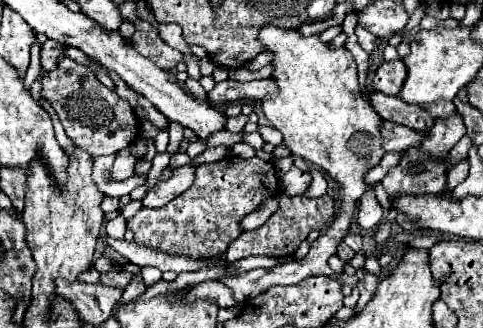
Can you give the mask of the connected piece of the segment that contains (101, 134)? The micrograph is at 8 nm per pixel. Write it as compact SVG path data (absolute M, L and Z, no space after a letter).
M60 57L56 69L44 73L40 95L50 101L74 145L92 157L114 155L128 147L140 133L140 121L130 103L104 87L88 65L76 63L70 57Z

